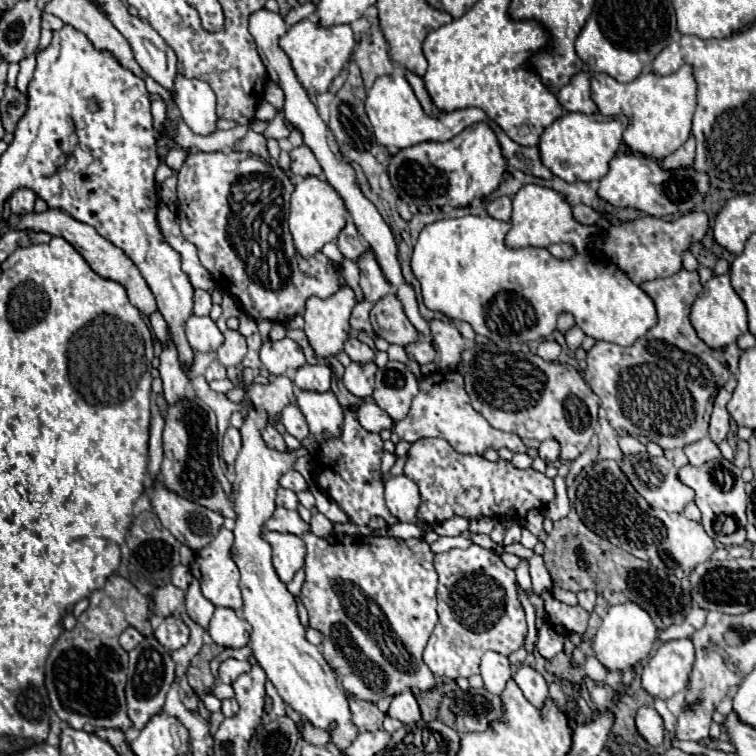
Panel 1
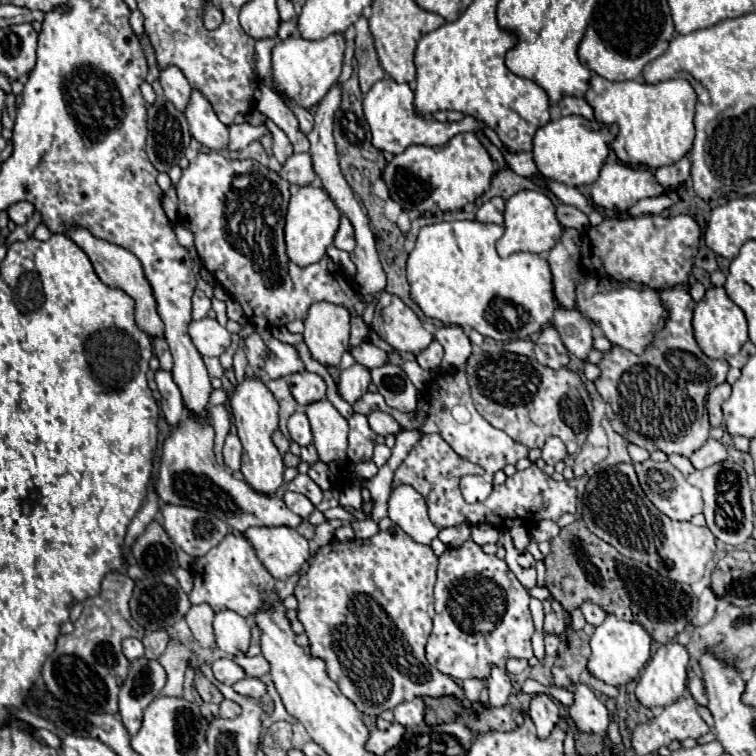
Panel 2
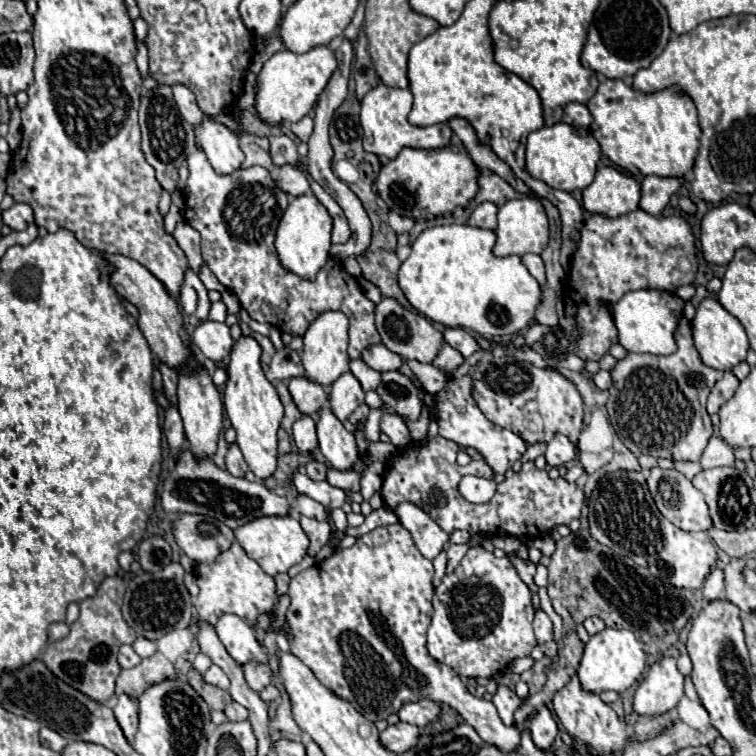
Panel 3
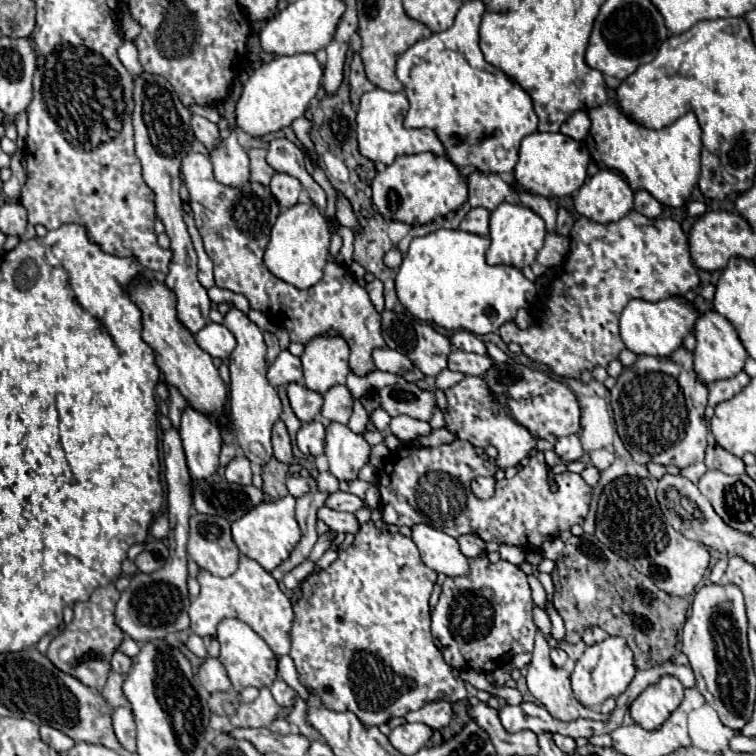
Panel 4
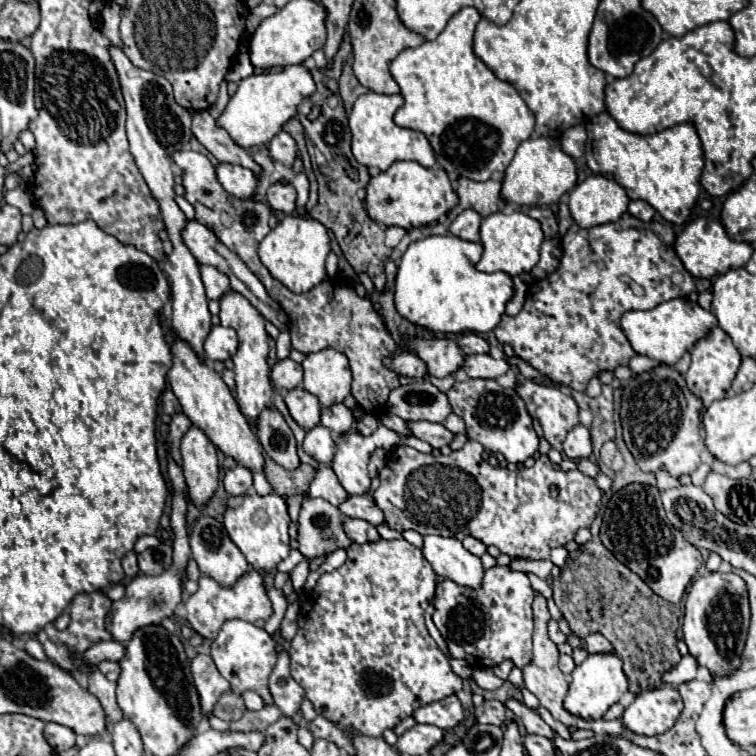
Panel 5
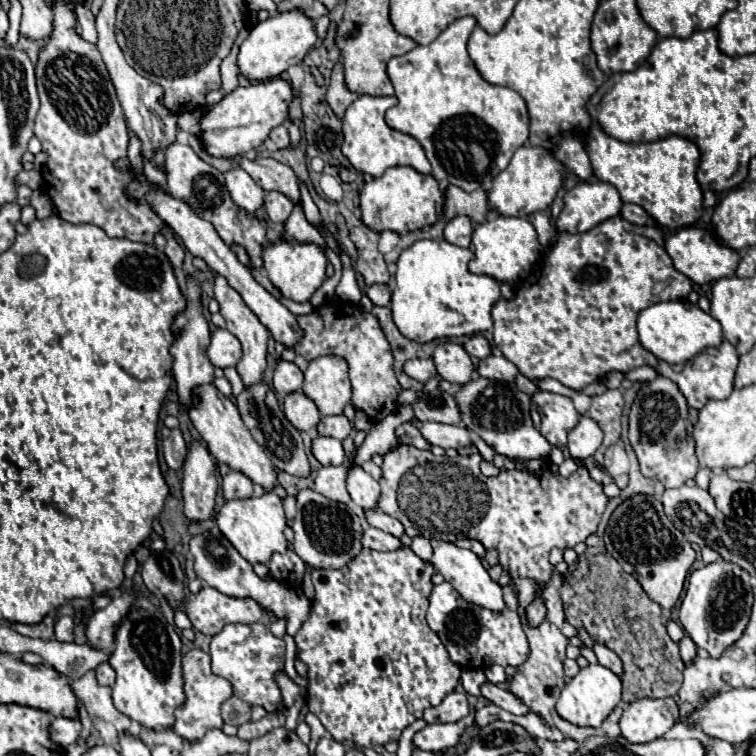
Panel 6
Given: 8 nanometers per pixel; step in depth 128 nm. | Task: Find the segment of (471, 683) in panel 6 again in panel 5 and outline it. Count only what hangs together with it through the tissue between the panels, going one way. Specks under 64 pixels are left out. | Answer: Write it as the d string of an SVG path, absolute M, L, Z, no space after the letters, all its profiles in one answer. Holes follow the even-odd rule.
M476 668L472 670L472 680L482 688L482 690L496 690L502 686L502 680L494 676L490 668Z

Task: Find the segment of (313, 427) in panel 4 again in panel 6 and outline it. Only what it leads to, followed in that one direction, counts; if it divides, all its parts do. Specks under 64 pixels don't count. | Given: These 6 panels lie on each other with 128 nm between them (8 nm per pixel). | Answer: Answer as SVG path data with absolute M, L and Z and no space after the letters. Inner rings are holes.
M318 436L318 438L312 442L312 454L316 456L316 460L318 460L322 466L340 466L340 464L346 460L342 442L336 440L336 438Z

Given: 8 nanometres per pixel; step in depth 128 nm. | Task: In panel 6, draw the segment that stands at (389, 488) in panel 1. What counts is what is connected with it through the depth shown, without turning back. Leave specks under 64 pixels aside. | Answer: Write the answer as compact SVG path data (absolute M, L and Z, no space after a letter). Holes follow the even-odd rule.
M434 542L434 556L432 556L432 566L444 576L446 582L450 582L456 592L460 592L460 596L476 606L488 608L492 612L502 612L504 610L504 598L502 598L502 586L498 582L494 582L488 572L484 570L482 562L478 560L478 556L470 550L458 548L452 542Z

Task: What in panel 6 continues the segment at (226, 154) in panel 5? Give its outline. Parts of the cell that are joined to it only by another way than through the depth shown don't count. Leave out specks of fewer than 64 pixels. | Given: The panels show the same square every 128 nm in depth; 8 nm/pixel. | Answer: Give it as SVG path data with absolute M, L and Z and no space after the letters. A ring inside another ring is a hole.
M244 156L234 158L242 170L246 170L252 180L264 188L266 192L276 190L282 192L286 198L290 198L294 204L300 204L300 190L298 190L298 180L296 174L292 172L290 166L274 160L274 158L258 158L258 160L248 160Z

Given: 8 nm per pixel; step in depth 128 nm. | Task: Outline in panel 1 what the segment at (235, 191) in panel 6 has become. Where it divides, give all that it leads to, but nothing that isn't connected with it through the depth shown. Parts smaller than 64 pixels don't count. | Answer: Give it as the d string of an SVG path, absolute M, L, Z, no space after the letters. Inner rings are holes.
M178 76L176 78L176 86L174 86L176 90L176 106L180 108L180 112L182 112L182 120L190 126L190 130L192 132L196 132L196 134L202 134L202 136L208 136L208 132L216 132L218 128L216 128L216 120L218 120L218 116L216 116L216 96L214 96L214 92L212 92L212 88L206 84L206 82L202 82L202 80L188 80L188 78L184 78L184 76Z

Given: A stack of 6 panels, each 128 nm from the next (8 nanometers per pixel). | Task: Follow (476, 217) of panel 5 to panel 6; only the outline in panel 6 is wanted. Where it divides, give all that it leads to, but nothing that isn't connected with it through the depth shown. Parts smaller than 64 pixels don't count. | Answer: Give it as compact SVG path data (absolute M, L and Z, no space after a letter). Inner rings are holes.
M456 216L446 224L444 240L450 244L456 244L460 248L470 248L472 232L474 232L474 226L472 226L470 218L468 216Z

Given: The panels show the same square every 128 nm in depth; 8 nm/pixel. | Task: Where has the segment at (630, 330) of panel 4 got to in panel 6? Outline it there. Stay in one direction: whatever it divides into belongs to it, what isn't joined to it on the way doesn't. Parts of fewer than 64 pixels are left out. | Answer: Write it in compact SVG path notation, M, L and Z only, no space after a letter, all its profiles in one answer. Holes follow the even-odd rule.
M688 300L660 302L640 312L638 316L638 336L640 344L650 350L658 360L668 364L686 364L690 358L706 348L716 348L722 344L722 328L716 318L690 304Z

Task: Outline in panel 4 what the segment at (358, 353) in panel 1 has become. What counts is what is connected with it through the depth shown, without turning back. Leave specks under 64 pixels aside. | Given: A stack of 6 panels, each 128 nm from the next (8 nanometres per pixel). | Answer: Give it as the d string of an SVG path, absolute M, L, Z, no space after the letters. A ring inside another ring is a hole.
M374 350L374 364L378 370L382 372L390 372L390 374L404 374L408 370L414 368L412 360L408 360L408 356L396 352L396 350Z

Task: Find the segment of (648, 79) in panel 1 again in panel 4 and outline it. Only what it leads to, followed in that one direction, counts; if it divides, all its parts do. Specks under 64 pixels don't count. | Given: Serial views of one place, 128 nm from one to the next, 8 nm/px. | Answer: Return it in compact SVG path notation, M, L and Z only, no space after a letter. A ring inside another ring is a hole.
M610 90L610 100L604 106L592 108L588 116L592 128L584 144L598 166L620 172L634 192L646 190L664 206L682 208L688 202L694 186L698 184L702 150L702 130L692 112L684 114L668 128L646 130L620 112L616 92Z

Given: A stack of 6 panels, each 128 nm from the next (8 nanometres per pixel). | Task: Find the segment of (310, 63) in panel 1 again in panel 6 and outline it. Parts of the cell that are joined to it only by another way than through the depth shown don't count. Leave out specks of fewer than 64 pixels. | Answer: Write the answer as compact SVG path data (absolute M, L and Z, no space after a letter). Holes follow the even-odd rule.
M282 78L238 86L202 116L200 140L204 144L204 150L214 158L236 158L246 154L250 148L258 148L268 138L270 130L286 120L290 100L292 86Z

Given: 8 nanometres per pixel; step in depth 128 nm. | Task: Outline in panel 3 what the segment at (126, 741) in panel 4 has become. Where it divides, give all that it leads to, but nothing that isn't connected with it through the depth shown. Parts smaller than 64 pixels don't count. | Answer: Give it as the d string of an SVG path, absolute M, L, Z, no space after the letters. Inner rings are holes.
M126 694L118 696L116 706L114 706L114 716L116 716L126 740L132 744L136 728L138 728L138 706L136 706L136 702Z

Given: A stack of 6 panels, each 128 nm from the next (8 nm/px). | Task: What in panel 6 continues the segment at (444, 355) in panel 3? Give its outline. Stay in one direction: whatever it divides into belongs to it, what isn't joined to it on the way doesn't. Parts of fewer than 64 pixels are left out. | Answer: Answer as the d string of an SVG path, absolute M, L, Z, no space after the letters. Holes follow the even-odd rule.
M488 356L484 360L476 360L476 372L484 378L502 382L512 382L518 376L518 368L504 356Z

